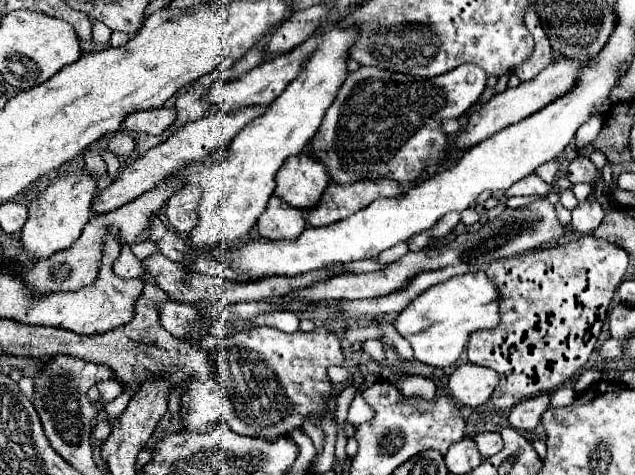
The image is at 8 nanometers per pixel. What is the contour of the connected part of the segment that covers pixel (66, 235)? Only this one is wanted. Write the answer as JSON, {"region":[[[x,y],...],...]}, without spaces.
{"region":[[[85,170],[61,174],[29,204],[29,218],[21,230],[21,246],[31,260],[49,258],[61,250],[67,250],[79,238],[83,226],[91,218],[91,200],[95,196],[95,186],[97,180],[93,180]]]}

